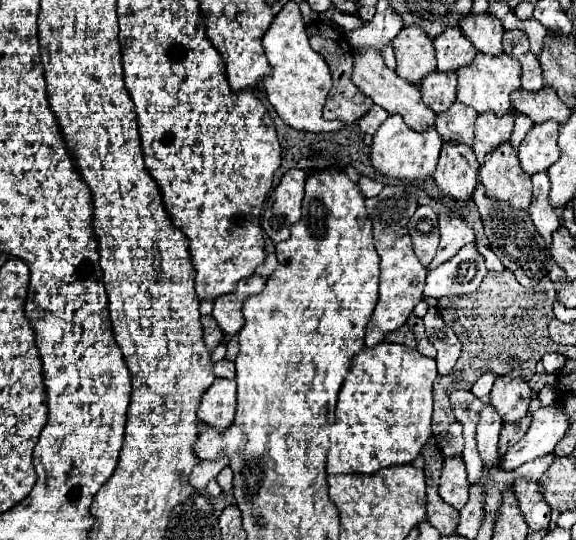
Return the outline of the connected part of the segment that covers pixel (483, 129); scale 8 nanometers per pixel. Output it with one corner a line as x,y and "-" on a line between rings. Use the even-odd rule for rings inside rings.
483,112
477,116
473,152
479,160
479,164
483,164
483,158
487,152
491,152
493,148
497,148
499,144
509,140
509,136
513,132
513,120
515,120
515,112
507,112
505,116
495,116
493,112

